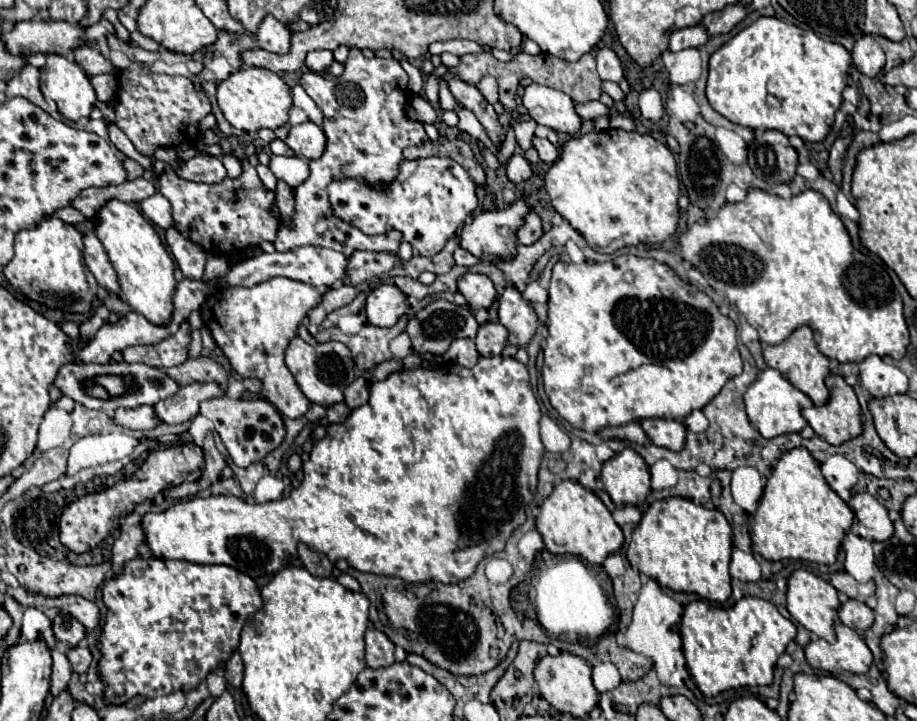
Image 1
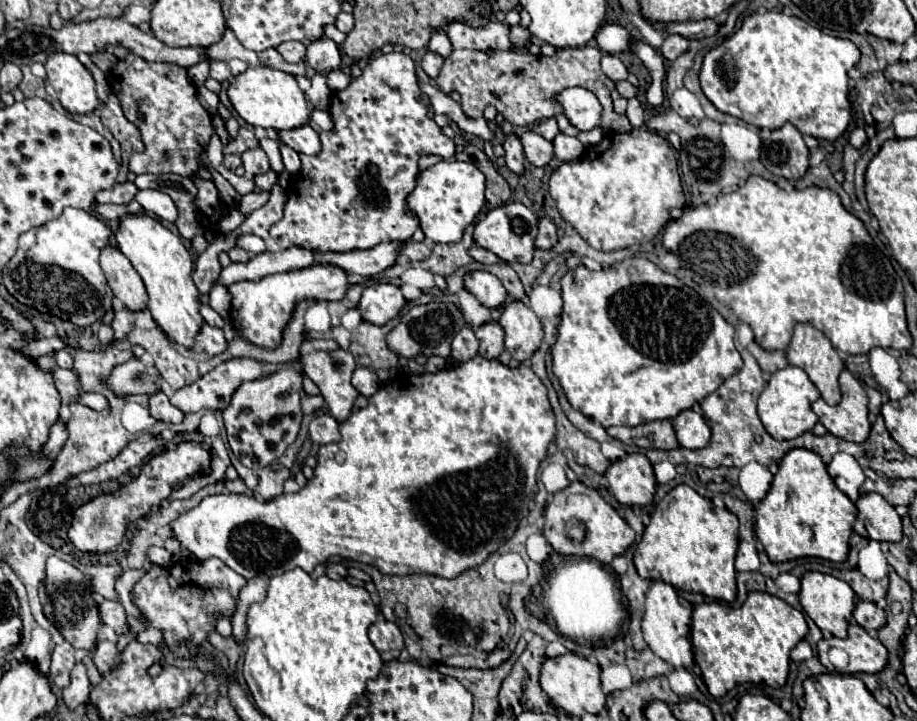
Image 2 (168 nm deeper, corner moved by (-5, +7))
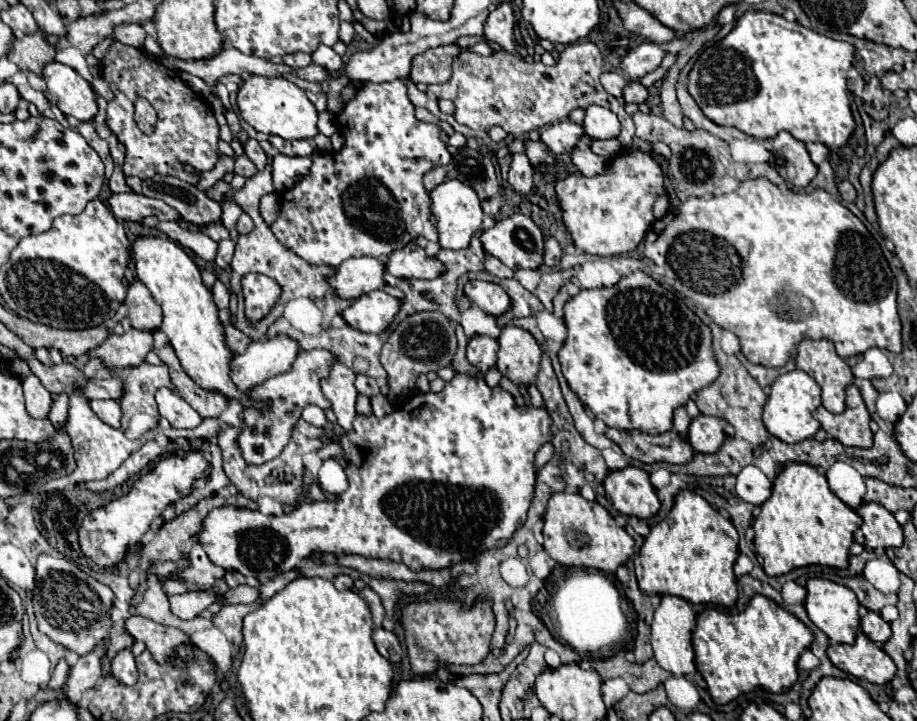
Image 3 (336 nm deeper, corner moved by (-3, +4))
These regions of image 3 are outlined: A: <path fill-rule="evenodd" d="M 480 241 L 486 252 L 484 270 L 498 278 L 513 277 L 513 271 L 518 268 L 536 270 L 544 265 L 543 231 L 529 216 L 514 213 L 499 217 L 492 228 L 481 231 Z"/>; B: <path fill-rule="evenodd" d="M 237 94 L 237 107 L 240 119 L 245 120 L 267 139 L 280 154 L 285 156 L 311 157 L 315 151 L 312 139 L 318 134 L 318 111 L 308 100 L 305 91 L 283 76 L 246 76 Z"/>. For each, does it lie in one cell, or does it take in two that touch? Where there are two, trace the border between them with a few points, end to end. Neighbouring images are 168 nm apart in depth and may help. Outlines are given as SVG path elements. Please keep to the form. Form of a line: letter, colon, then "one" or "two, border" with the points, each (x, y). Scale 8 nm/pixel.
A: two, border (486, 254), (494, 255), (513, 270)
B: two, border (266, 136), (268, 134), (276, 134), (284, 139), (306, 138), (311, 140)

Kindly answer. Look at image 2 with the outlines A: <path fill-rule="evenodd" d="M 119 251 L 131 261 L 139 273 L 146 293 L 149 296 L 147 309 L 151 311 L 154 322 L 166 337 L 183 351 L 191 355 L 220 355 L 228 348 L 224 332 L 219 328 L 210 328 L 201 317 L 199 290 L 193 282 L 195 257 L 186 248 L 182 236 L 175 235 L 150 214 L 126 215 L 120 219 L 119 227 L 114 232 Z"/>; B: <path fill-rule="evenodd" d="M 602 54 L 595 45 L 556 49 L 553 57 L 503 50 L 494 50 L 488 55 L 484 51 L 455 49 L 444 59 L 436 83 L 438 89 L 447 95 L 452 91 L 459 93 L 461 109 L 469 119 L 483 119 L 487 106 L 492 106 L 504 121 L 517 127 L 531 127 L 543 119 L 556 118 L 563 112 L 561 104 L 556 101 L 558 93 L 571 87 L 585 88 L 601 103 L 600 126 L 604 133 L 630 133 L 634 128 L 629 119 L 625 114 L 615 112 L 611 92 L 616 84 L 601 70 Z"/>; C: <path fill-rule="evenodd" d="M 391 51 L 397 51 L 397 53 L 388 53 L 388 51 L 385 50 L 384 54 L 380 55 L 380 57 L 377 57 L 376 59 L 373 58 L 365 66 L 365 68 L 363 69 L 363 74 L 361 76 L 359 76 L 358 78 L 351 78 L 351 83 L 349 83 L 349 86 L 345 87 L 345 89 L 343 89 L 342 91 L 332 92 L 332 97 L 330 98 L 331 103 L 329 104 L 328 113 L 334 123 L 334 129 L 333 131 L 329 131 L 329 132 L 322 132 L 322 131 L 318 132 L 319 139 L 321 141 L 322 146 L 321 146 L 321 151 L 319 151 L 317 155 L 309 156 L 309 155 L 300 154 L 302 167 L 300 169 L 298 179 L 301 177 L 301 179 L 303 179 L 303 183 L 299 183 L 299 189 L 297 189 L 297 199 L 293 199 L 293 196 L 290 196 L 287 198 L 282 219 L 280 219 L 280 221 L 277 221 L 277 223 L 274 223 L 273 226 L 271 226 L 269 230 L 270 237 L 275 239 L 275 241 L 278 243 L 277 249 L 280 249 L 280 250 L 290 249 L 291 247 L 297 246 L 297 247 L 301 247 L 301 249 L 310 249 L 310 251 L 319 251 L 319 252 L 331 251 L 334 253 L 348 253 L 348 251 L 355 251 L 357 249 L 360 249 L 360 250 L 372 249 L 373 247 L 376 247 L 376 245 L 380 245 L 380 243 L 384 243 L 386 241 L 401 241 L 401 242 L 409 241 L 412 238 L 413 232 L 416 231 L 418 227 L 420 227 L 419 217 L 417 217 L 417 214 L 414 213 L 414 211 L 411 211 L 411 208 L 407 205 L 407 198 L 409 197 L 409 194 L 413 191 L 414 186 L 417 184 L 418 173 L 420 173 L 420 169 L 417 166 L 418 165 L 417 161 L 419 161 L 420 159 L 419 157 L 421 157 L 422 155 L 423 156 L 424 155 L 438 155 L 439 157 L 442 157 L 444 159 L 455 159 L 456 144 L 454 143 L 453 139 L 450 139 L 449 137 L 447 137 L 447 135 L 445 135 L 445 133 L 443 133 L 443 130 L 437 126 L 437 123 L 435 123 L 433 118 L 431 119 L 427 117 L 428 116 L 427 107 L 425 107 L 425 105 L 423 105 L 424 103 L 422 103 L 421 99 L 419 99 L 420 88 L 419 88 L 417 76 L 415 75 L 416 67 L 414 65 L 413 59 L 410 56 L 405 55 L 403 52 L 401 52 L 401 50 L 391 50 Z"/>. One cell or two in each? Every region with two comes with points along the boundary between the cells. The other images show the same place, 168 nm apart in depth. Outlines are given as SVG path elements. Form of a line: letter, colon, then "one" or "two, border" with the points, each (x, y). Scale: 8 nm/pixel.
A: two, border (205, 323), (195, 336), (194, 344), (190, 351)
B: one
C: one

